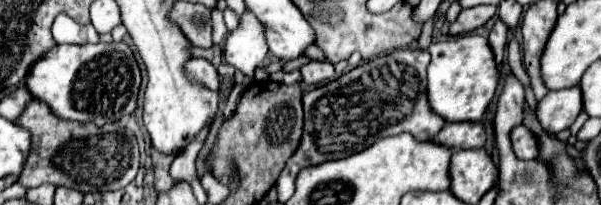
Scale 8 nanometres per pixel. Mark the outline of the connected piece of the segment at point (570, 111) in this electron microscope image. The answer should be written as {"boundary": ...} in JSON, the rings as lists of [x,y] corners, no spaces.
{"boundary":[[[569,87],[569,89],[559,89],[559,91],[549,91],[537,105],[537,119],[543,129],[549,133],[559,133],[561,129],[569,129],[577,115],[583,111],[583,93],[581,87]]]}

